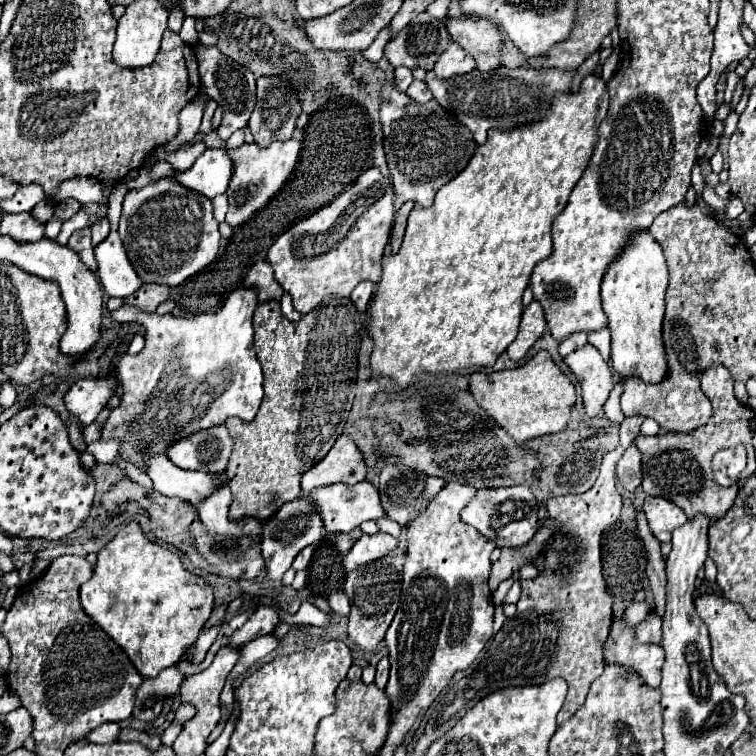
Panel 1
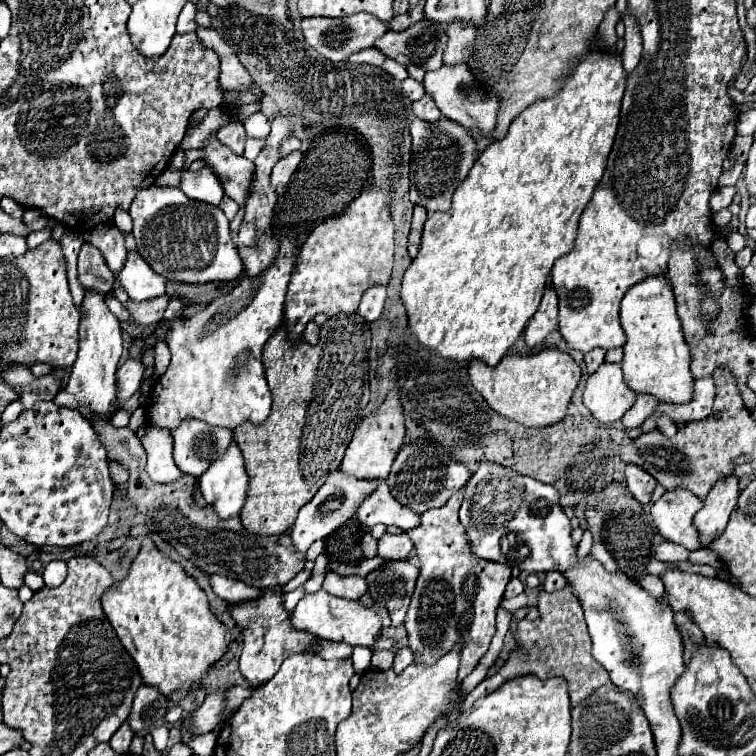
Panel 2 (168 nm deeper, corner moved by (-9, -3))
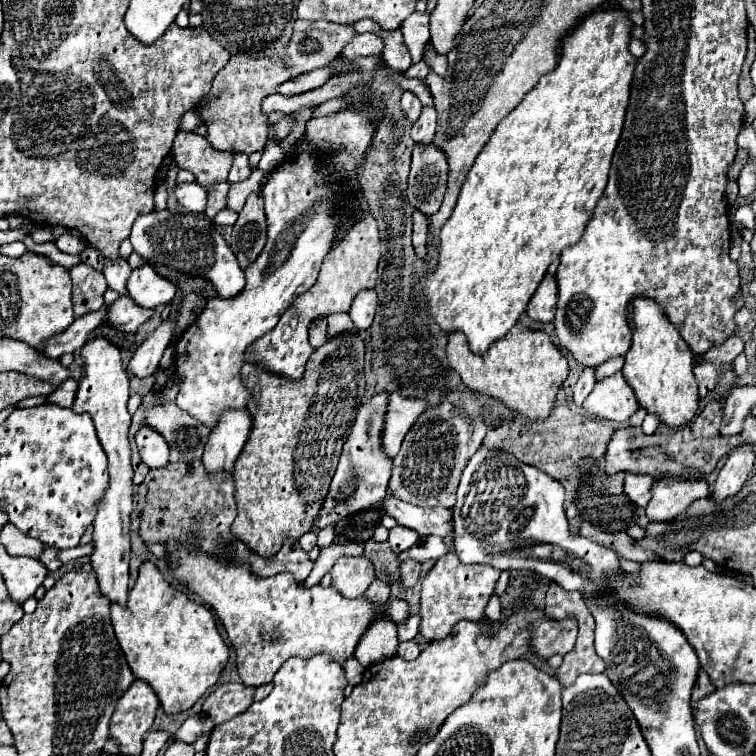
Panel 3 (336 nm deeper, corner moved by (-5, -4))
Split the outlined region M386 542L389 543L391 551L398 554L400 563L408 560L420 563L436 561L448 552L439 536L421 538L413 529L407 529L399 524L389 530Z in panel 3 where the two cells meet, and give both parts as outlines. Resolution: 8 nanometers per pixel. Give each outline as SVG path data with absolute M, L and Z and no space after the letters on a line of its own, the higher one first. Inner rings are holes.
M398 524L396 527L389 530L386 542L389 543L391 551L398 554L417 545L419 540L422 540L422 538L418 536L417 532L413 531L413 529L402 527L402 525Z
M428 536L419 540L417 545L398 553L398 561L412 560L423 563L423 561L436 561L442 554L448 552L448 548L443 544L439 536Z

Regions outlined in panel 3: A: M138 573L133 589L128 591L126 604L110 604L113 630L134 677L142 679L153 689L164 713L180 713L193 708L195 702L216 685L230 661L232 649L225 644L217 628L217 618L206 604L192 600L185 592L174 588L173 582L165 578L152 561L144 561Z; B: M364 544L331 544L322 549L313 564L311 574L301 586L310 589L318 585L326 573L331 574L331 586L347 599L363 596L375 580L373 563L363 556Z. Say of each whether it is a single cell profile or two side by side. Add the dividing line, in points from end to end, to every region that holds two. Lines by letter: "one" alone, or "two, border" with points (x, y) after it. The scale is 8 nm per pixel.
A: one
B: two, border (362, 554), (341, 556), (332, 565), (330, 572)

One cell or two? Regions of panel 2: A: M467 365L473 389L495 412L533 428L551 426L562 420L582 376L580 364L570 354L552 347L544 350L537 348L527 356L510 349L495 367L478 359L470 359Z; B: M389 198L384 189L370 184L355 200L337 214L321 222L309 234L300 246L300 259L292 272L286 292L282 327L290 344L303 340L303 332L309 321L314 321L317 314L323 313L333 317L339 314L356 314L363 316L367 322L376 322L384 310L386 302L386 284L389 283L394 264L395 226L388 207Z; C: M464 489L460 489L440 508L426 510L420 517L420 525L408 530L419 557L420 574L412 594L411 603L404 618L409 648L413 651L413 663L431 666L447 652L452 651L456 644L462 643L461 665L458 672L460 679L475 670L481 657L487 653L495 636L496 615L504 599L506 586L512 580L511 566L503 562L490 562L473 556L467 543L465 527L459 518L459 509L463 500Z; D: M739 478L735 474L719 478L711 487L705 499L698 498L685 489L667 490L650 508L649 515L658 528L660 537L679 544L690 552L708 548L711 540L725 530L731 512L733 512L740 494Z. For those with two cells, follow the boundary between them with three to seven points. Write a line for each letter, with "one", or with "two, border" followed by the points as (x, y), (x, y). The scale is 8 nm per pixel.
A: one
B: two, border (385, 285), (372, 285), (360, 297), (357, 312)
C: one
D: two, border (704, 499), (702, 505), (693, 516), (693, 527), (701, 546)

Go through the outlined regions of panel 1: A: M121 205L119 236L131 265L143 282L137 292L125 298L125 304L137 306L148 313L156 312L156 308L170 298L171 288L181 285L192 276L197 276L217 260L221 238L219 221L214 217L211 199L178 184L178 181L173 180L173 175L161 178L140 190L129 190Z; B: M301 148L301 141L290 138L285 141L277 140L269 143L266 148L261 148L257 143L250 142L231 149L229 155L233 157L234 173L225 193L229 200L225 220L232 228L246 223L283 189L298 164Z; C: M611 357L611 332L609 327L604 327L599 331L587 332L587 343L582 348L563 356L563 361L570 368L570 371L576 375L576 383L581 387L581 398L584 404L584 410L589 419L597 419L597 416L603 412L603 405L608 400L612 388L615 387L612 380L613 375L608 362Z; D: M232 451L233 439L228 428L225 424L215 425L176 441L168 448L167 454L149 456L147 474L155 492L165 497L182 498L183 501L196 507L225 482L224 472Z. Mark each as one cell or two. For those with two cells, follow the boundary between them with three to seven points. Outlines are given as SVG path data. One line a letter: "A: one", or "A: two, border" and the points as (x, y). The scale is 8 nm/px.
A: two, border (143, 284), (162, 283), (171, 287)
B: one
C: two, border (587, 343), (589, 342), (606, 361)
D: two, border (167, 454), (177, 466), (182, 468), (223, 474)

